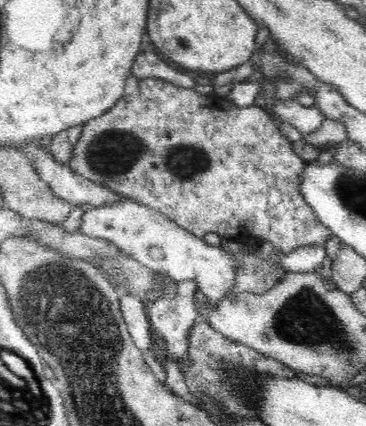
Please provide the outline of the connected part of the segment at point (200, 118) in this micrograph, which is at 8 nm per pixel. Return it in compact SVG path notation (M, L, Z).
M130 74L126 79L124 93L118 99L118 103L104 115L87 121L83 125L78 143L72 149L69 165L74 173L79 173L82 177L119 193L121 197L137 201L159 211L198 238L203 238L208 233L218 233L222 239L242 239L243 241L257 237L262 241L272 243L278 253L288 255L295 249L304 246L321 245L326 247L328 239L333 235L324 224L320 223L320 220L314 215L312 208L308 206L306 199L302 196L300 173L305 171L307 163L294 152L291 141L285 135L282 135L276 119L269 112L256 105L240 108L230 102L227 97L222 99L215 93L204 96L196 92L194 88L179 87L169 81L162 80L162 78L147 77L138 79L138 77Z

